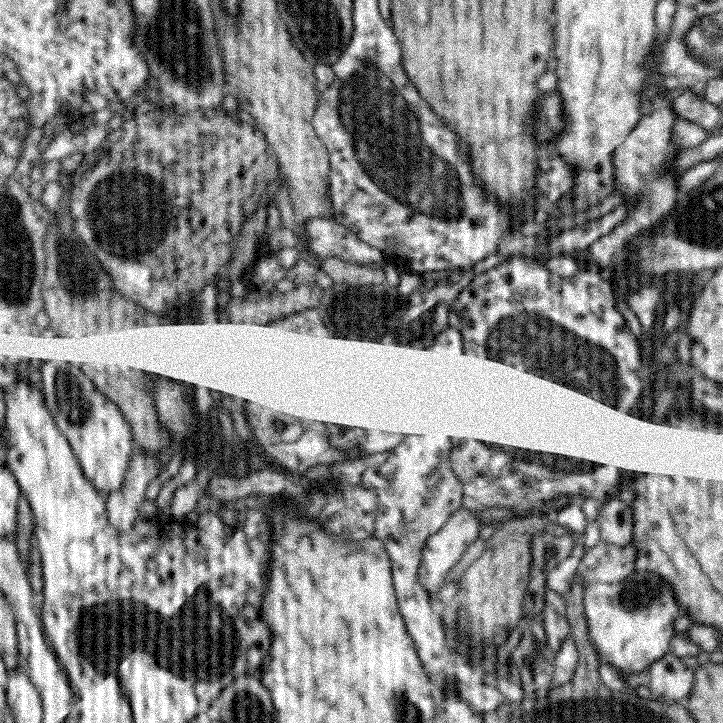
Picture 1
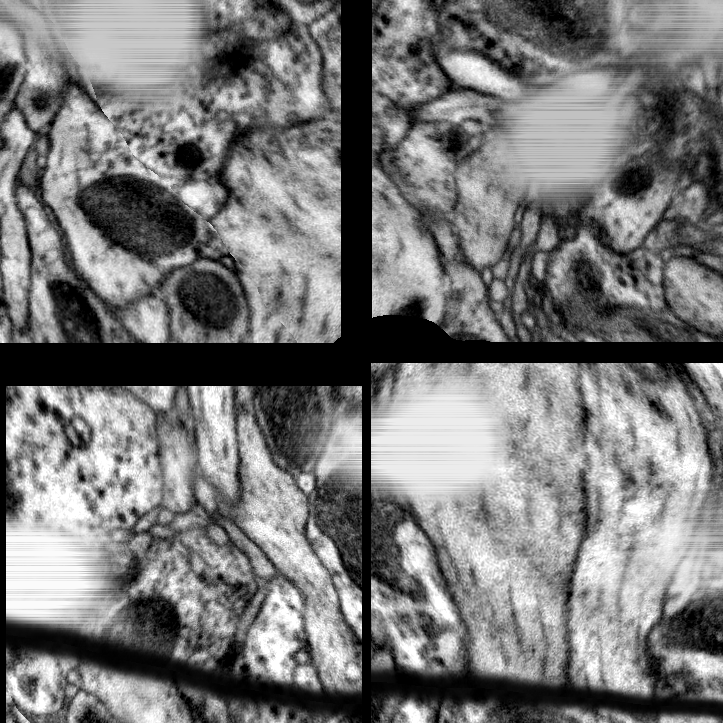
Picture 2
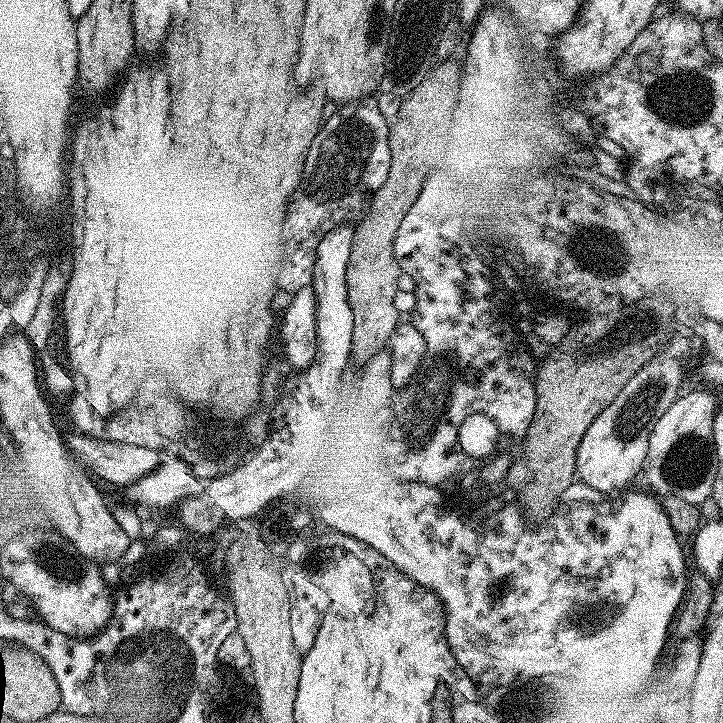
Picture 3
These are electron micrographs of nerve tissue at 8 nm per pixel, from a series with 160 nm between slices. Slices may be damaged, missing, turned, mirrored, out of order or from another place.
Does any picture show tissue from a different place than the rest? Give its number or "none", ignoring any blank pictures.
none

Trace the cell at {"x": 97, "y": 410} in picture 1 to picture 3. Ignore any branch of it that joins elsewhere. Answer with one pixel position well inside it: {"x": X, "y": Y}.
{"x": 609, "y": 452}

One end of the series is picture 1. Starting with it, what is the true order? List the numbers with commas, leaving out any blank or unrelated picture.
1, 2, 3

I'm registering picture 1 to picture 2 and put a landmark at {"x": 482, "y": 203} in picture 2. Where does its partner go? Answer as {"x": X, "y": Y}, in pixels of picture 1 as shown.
{"x": 481, "y": 615}

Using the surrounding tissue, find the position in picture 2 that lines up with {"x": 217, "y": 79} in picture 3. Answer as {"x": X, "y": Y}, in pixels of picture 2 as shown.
{"x": 530, "y": 404}

